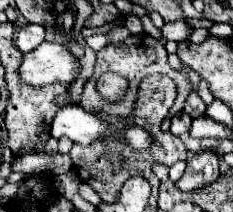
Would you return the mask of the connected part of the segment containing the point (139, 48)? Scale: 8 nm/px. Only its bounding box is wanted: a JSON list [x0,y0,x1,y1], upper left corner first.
[91,34,191,132]

